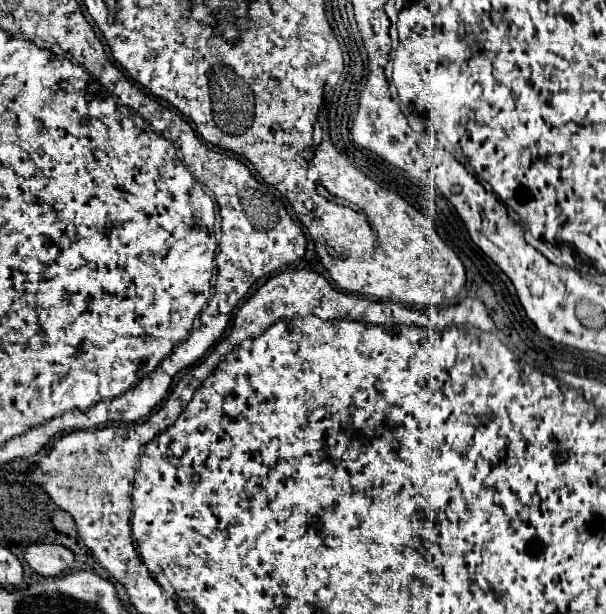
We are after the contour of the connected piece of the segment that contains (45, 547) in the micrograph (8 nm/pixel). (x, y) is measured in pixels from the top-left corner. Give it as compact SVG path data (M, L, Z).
M39 543L29 545L25 551L25 561L45 577L59 577L69 571L75 563L75 553L63 545L55 543Z

